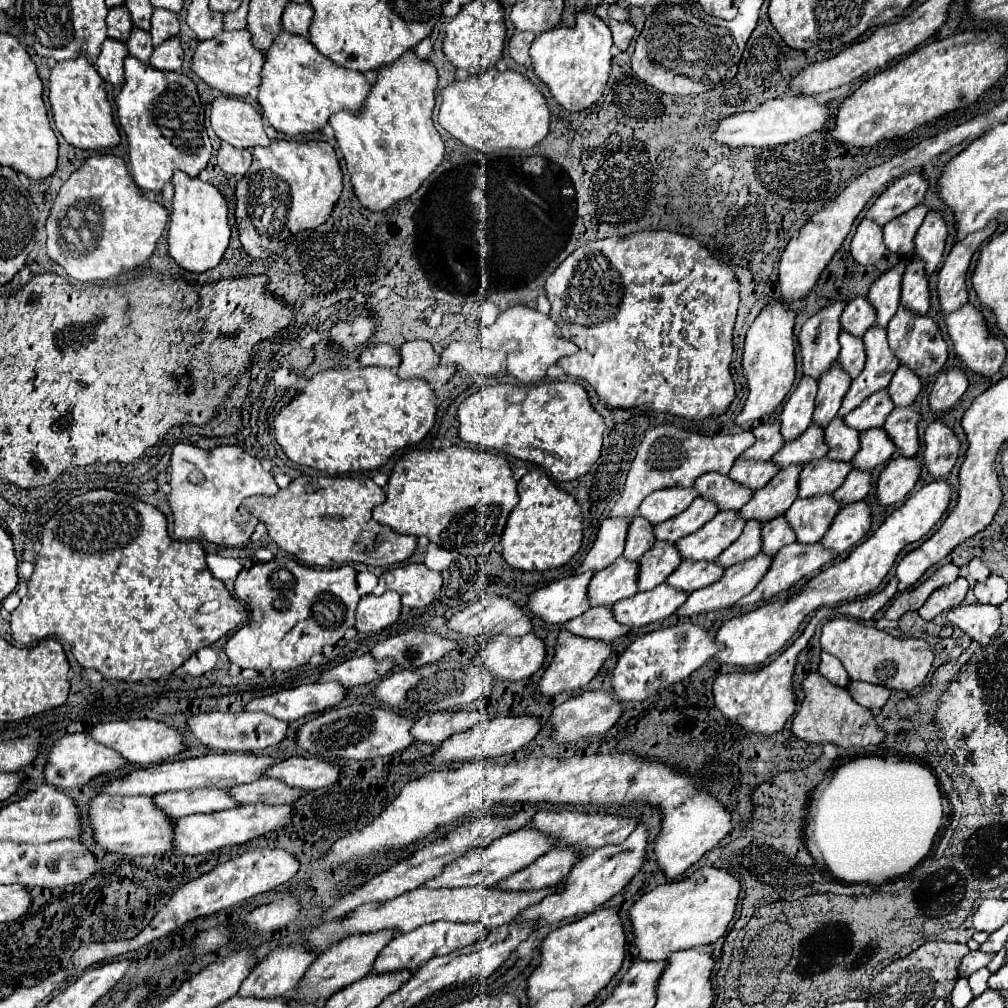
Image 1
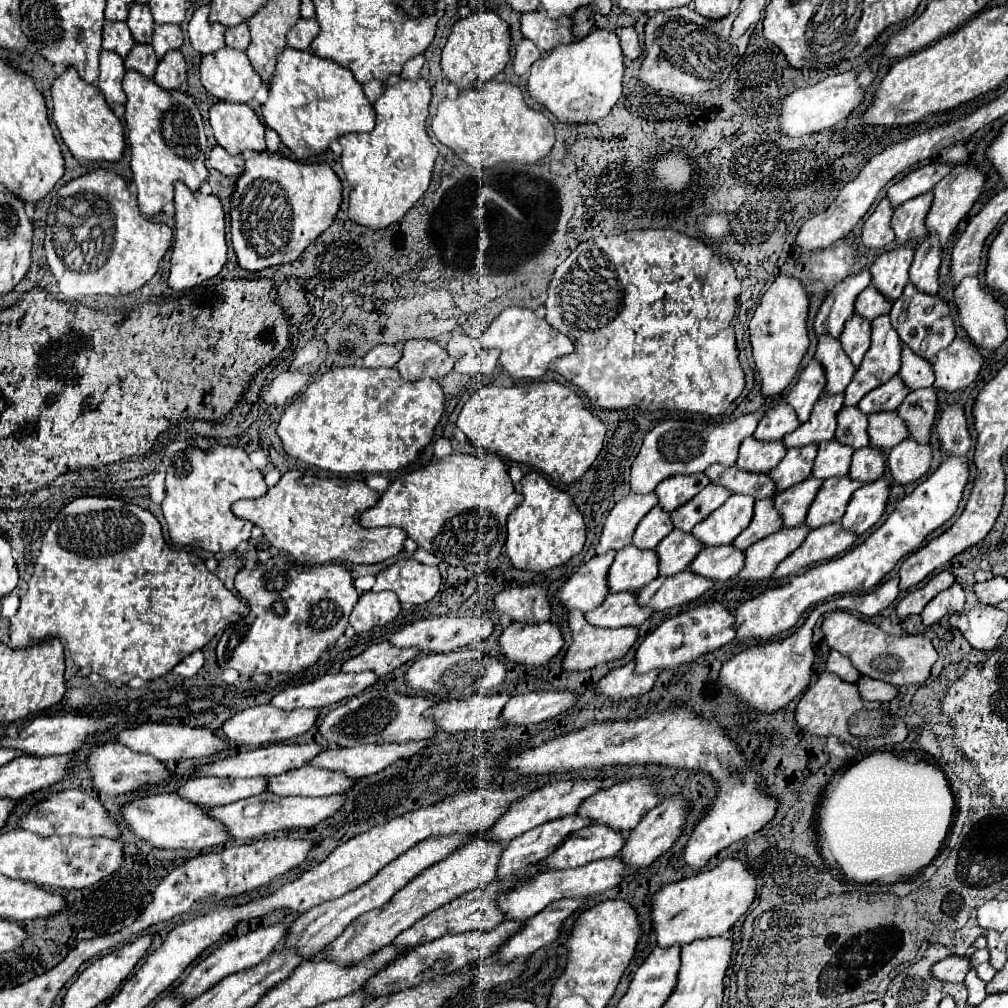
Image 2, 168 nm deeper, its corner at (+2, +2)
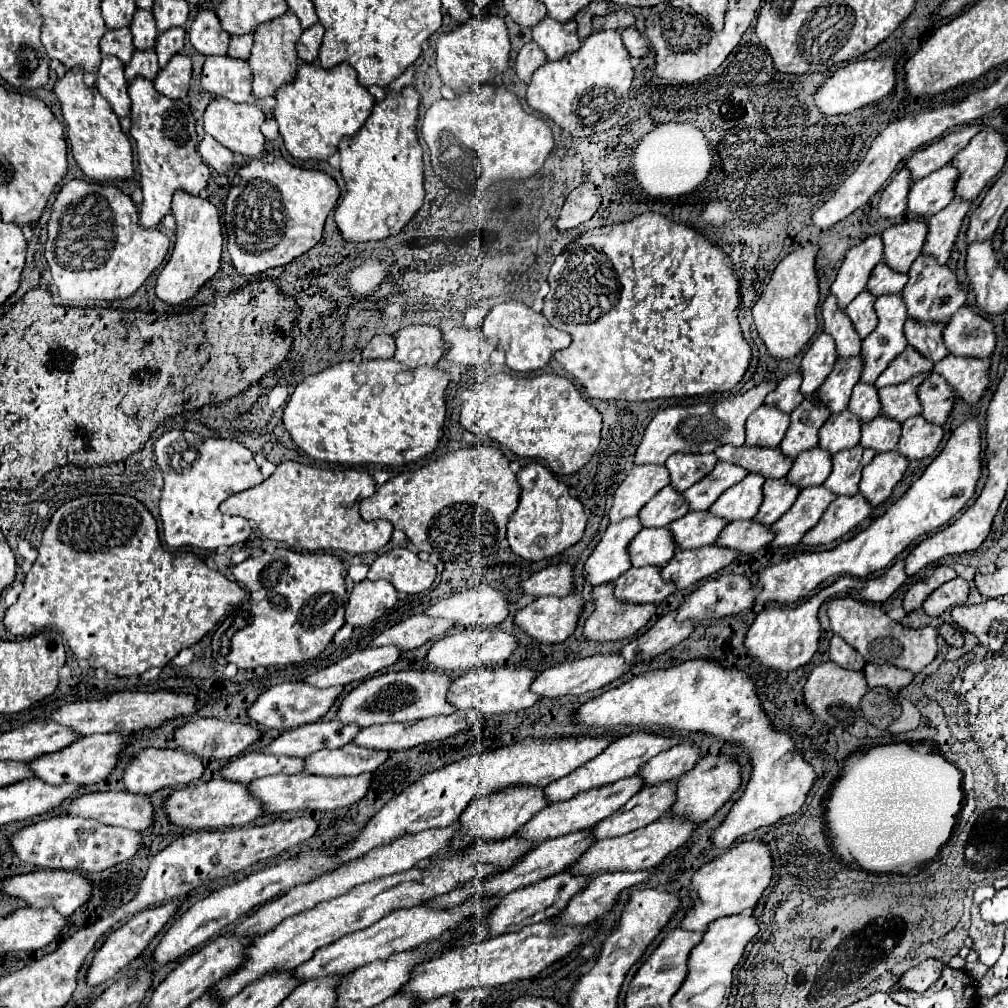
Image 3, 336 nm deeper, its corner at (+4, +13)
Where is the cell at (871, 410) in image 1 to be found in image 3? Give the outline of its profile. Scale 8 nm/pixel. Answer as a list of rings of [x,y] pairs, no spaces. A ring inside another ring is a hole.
[[[906,348],[898,358],[892,360],[892,364],[878,376],[874,382],[876,388],[884,386],[894,386],[894,384],[904,384],[906,380],[932,372],[932,362],[924,360],[924,356],[916,354],[914,348]]]

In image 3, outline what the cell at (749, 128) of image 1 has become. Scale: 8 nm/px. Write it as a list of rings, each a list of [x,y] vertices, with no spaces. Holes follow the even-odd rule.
[[[876,58],[876,60],[856,60],[848,62],[846,66],[838,68],[816,92],[814,92],[814,106],[822,114],[846,114],[854,112],[862,106],[868,106],[894,88],[896,74],[894,74],[894,60],[896,58]]]

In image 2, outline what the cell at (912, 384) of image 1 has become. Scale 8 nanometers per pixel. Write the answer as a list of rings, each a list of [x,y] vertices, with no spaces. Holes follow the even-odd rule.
[[[908,347],[902,349],[902,367],[898,373],[910,391],[930,387],[934,383],[934,369],[932,363],[922,359],[918,353],[910,351]]]

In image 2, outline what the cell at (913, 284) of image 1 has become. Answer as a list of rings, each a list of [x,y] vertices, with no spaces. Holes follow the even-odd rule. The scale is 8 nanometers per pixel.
[[[928,235],[926,241],[914,253],[914,263],[910,267],[910,281],[924,293],[938,293],[938,271],[942,261],[942,247],[936,235]]]

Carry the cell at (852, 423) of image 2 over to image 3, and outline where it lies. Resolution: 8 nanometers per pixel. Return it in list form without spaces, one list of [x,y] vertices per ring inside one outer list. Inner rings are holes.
[[[856,384],[848,402],[848,410],[856,414],[864,424],[880,414],[878,392],[872,384]]]

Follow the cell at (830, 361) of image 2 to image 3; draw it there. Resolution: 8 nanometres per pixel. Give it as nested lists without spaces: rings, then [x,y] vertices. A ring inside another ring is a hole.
[[[832,296],[826,298],[822,304],[822,318],[824,318],[824,332],[830,334],[836,342],[836,356],[838,358],[854,358],[860,354],[862,340],[856,336],[852,322],[844,310],[836,308],[836,300]]]

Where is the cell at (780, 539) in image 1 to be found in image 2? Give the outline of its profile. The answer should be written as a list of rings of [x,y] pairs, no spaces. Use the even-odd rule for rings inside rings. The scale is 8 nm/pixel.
[[[808,477],[802,483],[788,487],[786,491],[780,491],[776,495],[774,505],[782,513],[784,527],[796,527],[806,519],[806,511],[810,509],[810,503],[814,501],[814,495],[818,493],[820,485],[820,479]]]

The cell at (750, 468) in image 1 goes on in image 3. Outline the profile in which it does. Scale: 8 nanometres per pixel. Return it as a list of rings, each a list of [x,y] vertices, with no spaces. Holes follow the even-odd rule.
[[[760,406],[746,422],[746,446],[756,448],[778,448],[786,430],[790,426],[790,416],[776,412],[776,408]]]

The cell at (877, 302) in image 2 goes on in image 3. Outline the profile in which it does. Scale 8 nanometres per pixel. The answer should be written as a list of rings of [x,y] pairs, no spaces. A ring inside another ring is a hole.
[[[880,262],[872,274],[870,280],[866,284],[866,290],[872,292],[872,296],[886,296],[886,294],[896,294],[902,292],[904,284],[906,284],[908,276],[890,270],[888,266],[884,266],[884,262]]]

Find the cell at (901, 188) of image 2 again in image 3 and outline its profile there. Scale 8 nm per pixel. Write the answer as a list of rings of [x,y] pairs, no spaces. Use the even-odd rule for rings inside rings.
[[[968,126],[968,128],[958,130],[958,132],[950,132],[942,140],[914,152],[914,156],[904,166],[910,170],[912,182],[916,182],[916,180],[932,174],[934,170],[946,166],[970,142],[970,138],[976,136],[980,130],[982,130],[982,126]]]

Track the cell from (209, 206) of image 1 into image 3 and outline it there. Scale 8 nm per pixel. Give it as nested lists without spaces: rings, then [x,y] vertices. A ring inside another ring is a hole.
[[[174,192],[172,212],[176,218],[176,244],[170,260],[158,274],[156,296],[168,304],[180,304],[192,298],[198,288],[216,274],[222,256],[222,228],[216,206],[188,192]]]

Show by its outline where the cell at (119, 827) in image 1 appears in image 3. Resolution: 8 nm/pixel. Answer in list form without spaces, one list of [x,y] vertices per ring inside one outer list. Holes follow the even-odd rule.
[[[212,778],[208,782],[190,784],[184,788],[174,790],[170,796],[162,802],[166,818],[178,826],[178,828],[190,828],[190,830],[226,830],[244,826],[250,820],[258,818],[262,814],[260,804],[252,802],[252,796],[248,796],[248,786],[228,782],[222,778]]]

